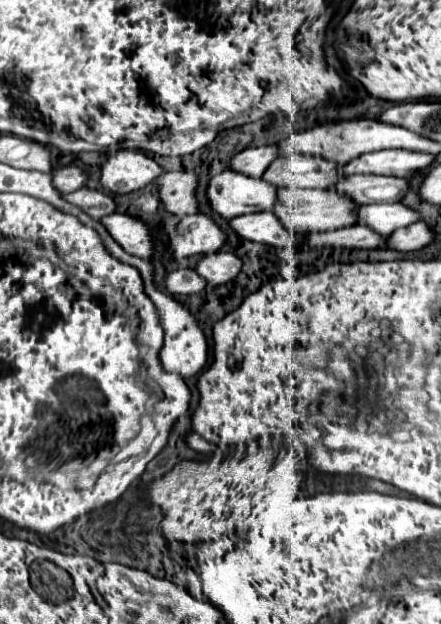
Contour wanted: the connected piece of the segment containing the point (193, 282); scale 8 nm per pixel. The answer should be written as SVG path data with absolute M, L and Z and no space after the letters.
M194 269L170 271L164 279L164 291L170 295L194 295L200 293L206 283L196 275Z

